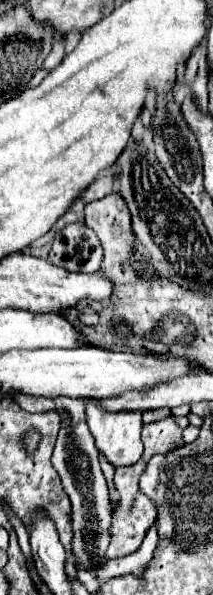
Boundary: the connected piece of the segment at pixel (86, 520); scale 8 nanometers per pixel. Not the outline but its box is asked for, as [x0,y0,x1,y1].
[52,396,110,570]

